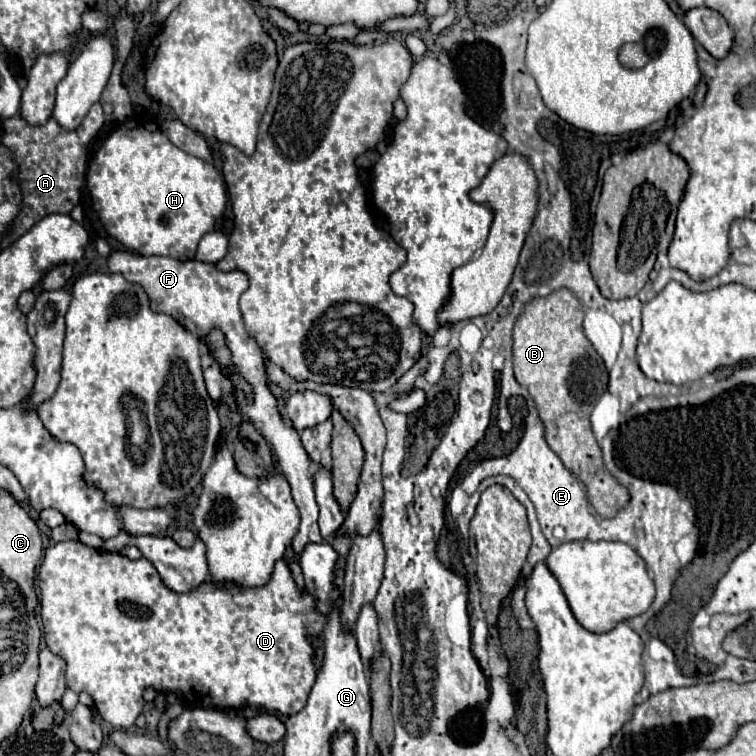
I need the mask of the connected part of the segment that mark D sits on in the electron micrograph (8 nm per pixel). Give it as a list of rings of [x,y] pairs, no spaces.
[[[65,541],[65,543],[53,543],[43,557],[41,569],[39,569],[39,591],[41,591],[41,617],[43,617],[43,635],[47,641],[47,647],[51,653],[59,655],[67,663],[67,687],[73,689],[75,693],[87,691],[95,707],[99,707],[101,719],[111,723],[117,729],[127,729],[135,725],[135,719],[143,713],[145,701],[143,701],[143,691],[145,687],[153,687],[161,693],[179,693],[181,701],[185,707],[205,707],[205,709],[239,709],[241,705],[251,705],[269,713],[283,713],[283,715],[295,715],[305,707],[305,701],[309,697],[309,691],[315,683],[315,667],[311,663],[313,649],[307,641],[307,635],[321,635],[325,629],[325,617],[315,611],[313,607],[313,597],[307,591],[297,591],[293,575],[287,567],[287,563],[281,559],[275,563],[273,577],[267,585],[263,587],[253,587],[253,589],[237,589],[231,583],[203,583],[191,593],[173,593],[169,591],[153,563],[149,563],[145,557],[131,561],[129,557],[121,553],[109,553],[103,549],[93,549],[81,541]]]

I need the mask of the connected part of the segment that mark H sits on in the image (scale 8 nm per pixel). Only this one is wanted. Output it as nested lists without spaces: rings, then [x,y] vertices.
[[[129,119],[113,131],[97,149],[87,171],[87,189],[95,211],[107,233],[139,255],[163,255],[175,259],[193,259],[199,239],[213,231],[215,219],[227,203],[225,181],[217,169],[199,157],[175,147],[167,135],[147,119]]]

